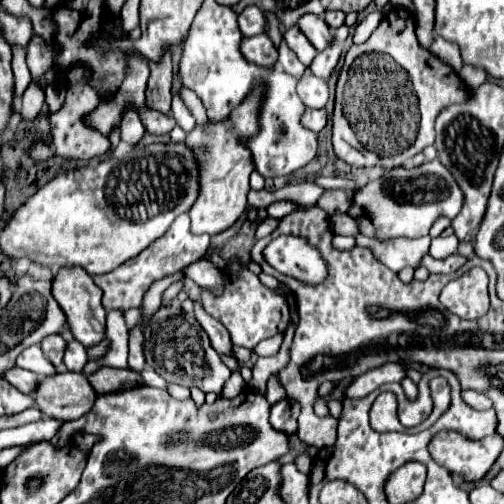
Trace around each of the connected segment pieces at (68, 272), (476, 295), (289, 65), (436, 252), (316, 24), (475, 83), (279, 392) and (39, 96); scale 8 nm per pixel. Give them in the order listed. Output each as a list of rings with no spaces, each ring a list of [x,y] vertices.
[[[60,268],[52,282],[52,296],[68,316],[68,326],[78,342],[86,348],[96,346],[106,336],[106,312],[102,306],[102,290],[92,282],[84,268]]]
[[[475,267],[450,281],[440,294],[440,302],[464,320],[476,320],[490,308],[489,279],[486,272]]]
[[[282,36],[282,42],[280,42],[280,46],[278,46],[278,52],[280,52],[280,64],[282,64],[282,68],[288,72],[288,74],[292,74],[292,76],[302,76],[304,74],[304,64],[298,60],[298,56],[288,48],[288,44],[286,44],[286,40],[284,40],[284,36]]]
[[[438,236],[438,238],[432,238],[430,256],[442,260],[442,258],[446,258],[446,256],[450,256],[450,254],[456,254],[456,248],[458,248],[456,236],[448,236],[448,238]]]
[[[306,14],[298,20],[298,26],[302,28],[302,32],[308,36],[308,40],[314,44],[316,50],[328,48],[328,44],[334,42],[334,34],[330,30],[330,26],[324,22],[324,18]]]
[[[466,64],[466,66],[460,70],[460,76],[468,82],[470,88],[478,88],[478,86],[486,80],[486,70],[484,70],[484,68],[478,68],[478,66]]]
[[[272,374],[270,380],[268,380],[268,392],[266,392],[266,400],[270,404],[276,404],[276,400],[284,400],[286,398],[286,392],[284,392],[284,386],[280,384],[278,380],[278,374]]]
[[[32,80],[26,92],[22,94],[22,116],[32,120],[44,108],[44,90]]]

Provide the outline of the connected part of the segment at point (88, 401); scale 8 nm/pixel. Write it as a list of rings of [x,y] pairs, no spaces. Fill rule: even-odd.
[[[60,372],[50,378],[42,378],[34,398],[36,406],[50,418],[60,422],[76,420],[92,410],[96,392],[90,386],[86,374]]]

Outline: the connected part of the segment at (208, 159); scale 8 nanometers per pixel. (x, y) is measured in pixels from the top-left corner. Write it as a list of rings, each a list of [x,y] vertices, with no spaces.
[[[254,88],[250,96],[232,112],[230,122],[224,124],[208,124],[206,128],[196,126],[188,136],[186,142],[194,150],[196,162],[200,166],[200,196],[190,210],[192,220],[192,234],[208,234],[216,236],[236,224],[236,220],[246,210],[246,194],[250,190],[248,176],[254,170],[252,154],[246,146],[242,146],[244,136],[252,136],[258,130],[258,110],[262,104],[262,88]]]

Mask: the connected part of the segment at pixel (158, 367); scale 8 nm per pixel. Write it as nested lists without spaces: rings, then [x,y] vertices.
[[[160,306],[154,316],[144,322],[142,318],[142,308],[130,308],[130,310],[124,310],[124,320],[126,320],[126,326],[128,330],[144,324],[144,356],[146,356],[146,362],[170,384],[180,384],[180,386],[186,386],[186,388],[200,388],[204,394],[208,392],[220,392],[224,382],[230,378],[232,370],[222,362],[222,358],[218,356],[218,352],[212,348],[210,340],[208,340],[208,334],[204,332],[204,328],[200,328],[200,324],[196,324],[196,318],[186,318],[184,310],[178,308],[178,306]]]

